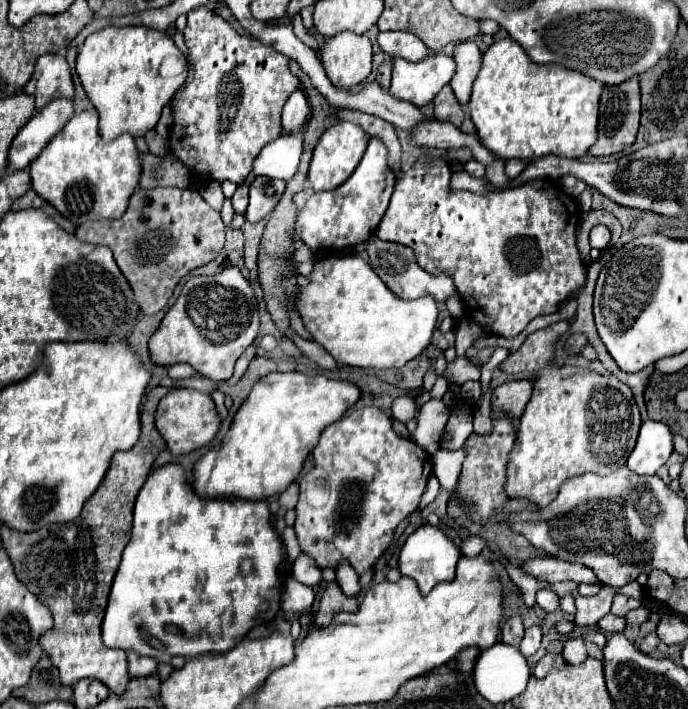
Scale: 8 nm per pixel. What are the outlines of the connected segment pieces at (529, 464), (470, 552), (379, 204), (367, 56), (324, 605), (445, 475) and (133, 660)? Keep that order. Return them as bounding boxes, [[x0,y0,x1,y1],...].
[[500,320,640,506],[461,535,486,557],[298,136,396,250],[320,32,372,90],[314,582,358,626],[434,450,466,490],[128,652,158,676]]

